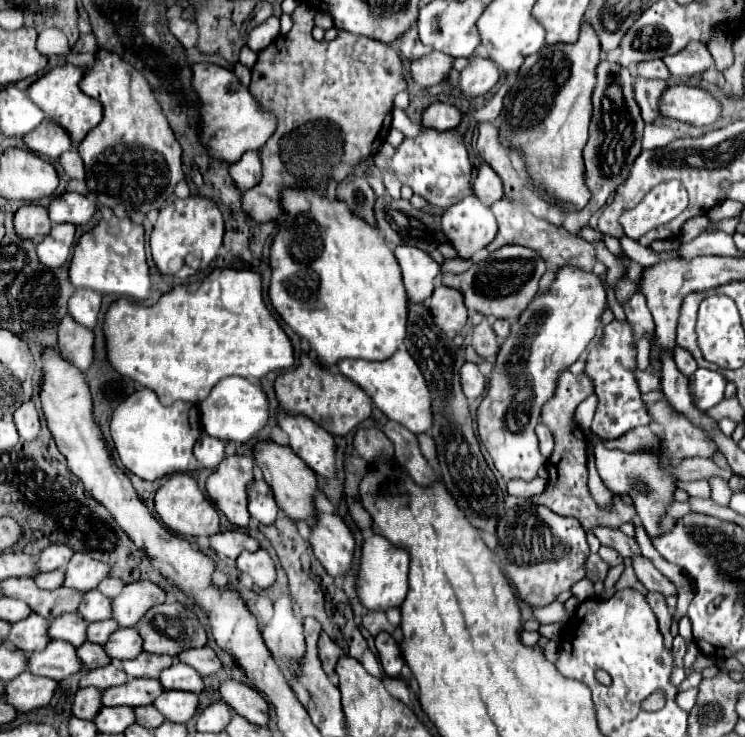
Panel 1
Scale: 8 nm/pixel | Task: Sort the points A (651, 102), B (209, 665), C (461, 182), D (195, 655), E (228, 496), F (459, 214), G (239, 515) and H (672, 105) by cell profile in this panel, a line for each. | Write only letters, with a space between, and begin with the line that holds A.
A
B D
C
E G
F
H

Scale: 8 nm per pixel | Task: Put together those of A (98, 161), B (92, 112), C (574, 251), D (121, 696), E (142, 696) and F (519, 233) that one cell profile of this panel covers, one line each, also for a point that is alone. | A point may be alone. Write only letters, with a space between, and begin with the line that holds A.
A
B
C F
D E

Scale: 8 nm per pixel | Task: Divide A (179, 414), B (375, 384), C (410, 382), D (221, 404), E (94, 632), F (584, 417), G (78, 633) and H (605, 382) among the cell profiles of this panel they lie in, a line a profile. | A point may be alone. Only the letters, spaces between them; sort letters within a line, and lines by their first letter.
A
B C
D
E
F
G
H

